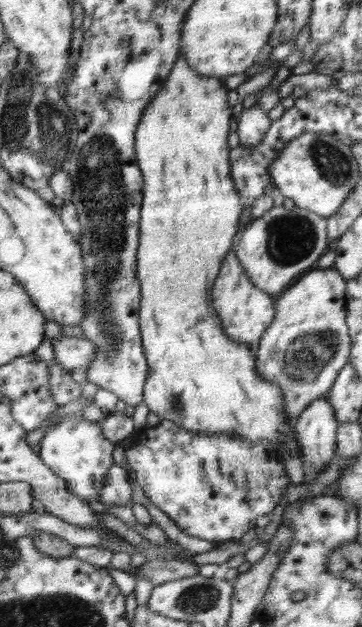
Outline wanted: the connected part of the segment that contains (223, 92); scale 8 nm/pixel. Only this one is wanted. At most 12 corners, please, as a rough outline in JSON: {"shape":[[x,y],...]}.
{"shape":[[184,57],[136,127],[143,401],[279,454],[213,287],[246,206],[229,89]]}

